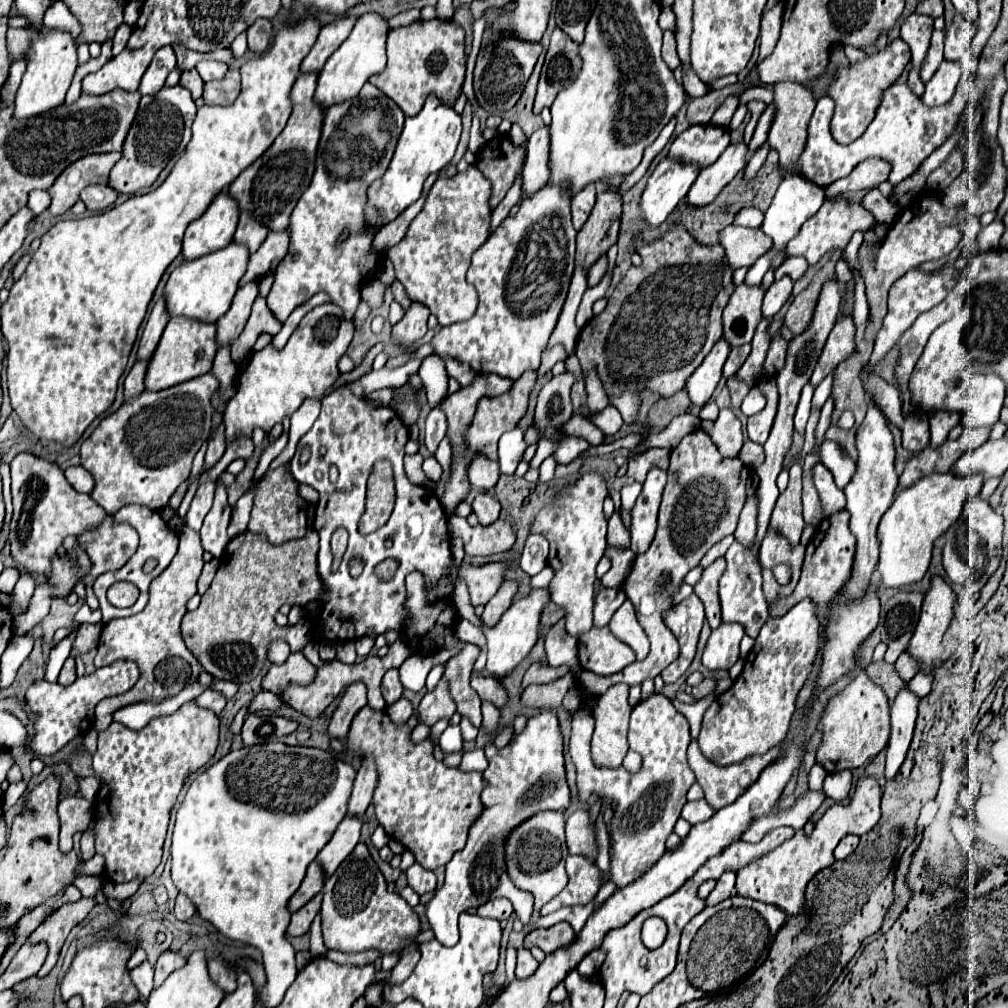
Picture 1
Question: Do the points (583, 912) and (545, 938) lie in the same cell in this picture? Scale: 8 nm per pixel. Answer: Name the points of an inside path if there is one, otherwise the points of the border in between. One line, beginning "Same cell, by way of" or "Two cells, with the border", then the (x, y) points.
Two cells, with the border (534, 929), (548, 928), (560, 921), (567, 921), (578, 934)

